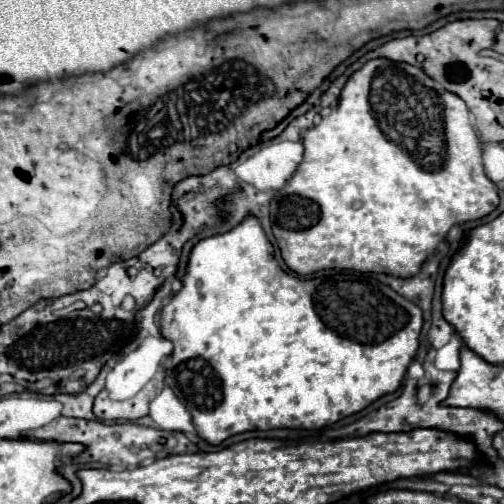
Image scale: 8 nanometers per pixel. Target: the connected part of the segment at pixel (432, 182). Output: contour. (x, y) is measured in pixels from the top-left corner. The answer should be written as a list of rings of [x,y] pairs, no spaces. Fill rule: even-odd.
[[[374,58],[368,60],[360,70],[356,70],[340,92],[338,106],[332,108],[328,116],[320,120],[320,124],[312,126],[304,134],[304,158],[294,172],[294,176],[284,184],[280,192],[276,192],[274,200],[270,202],[270,218],[272,218],[272,232],[280,246],[282,258],[300,276],[308,276],[318,270],[326,268],[342,268],[342,270],[358,270],[358,272],[384,272],[392,276],[414,276],[424,260],[436,250],[438,242],[444,240],[446,232],[460,222],[478,220],[490,214],[498,206],[498,190],[496,184],[484,174],[482,166],[482,150],[480,138],[472,126],[472,114],[462,98],[444,90],[436,80],[432,80],[422,68],[406,64],[406,62],[392,62],[388,58]]]

